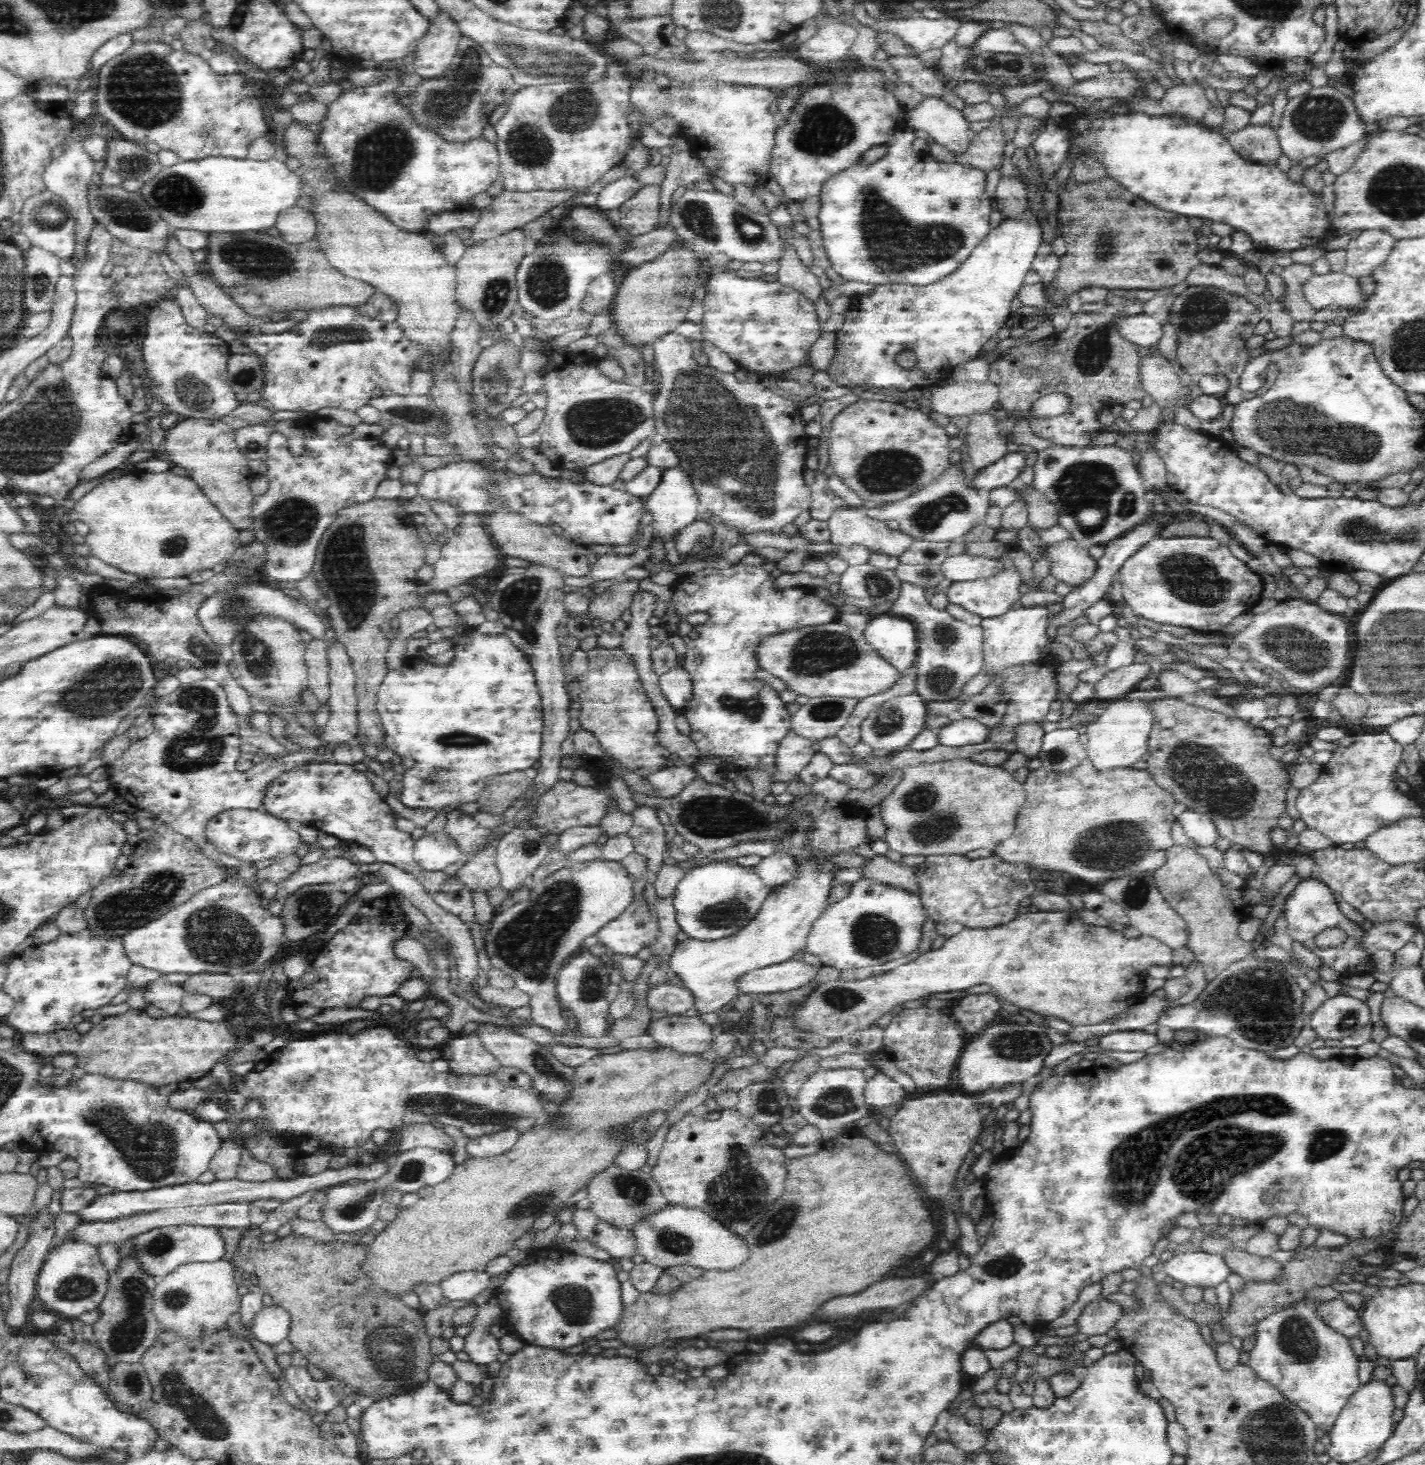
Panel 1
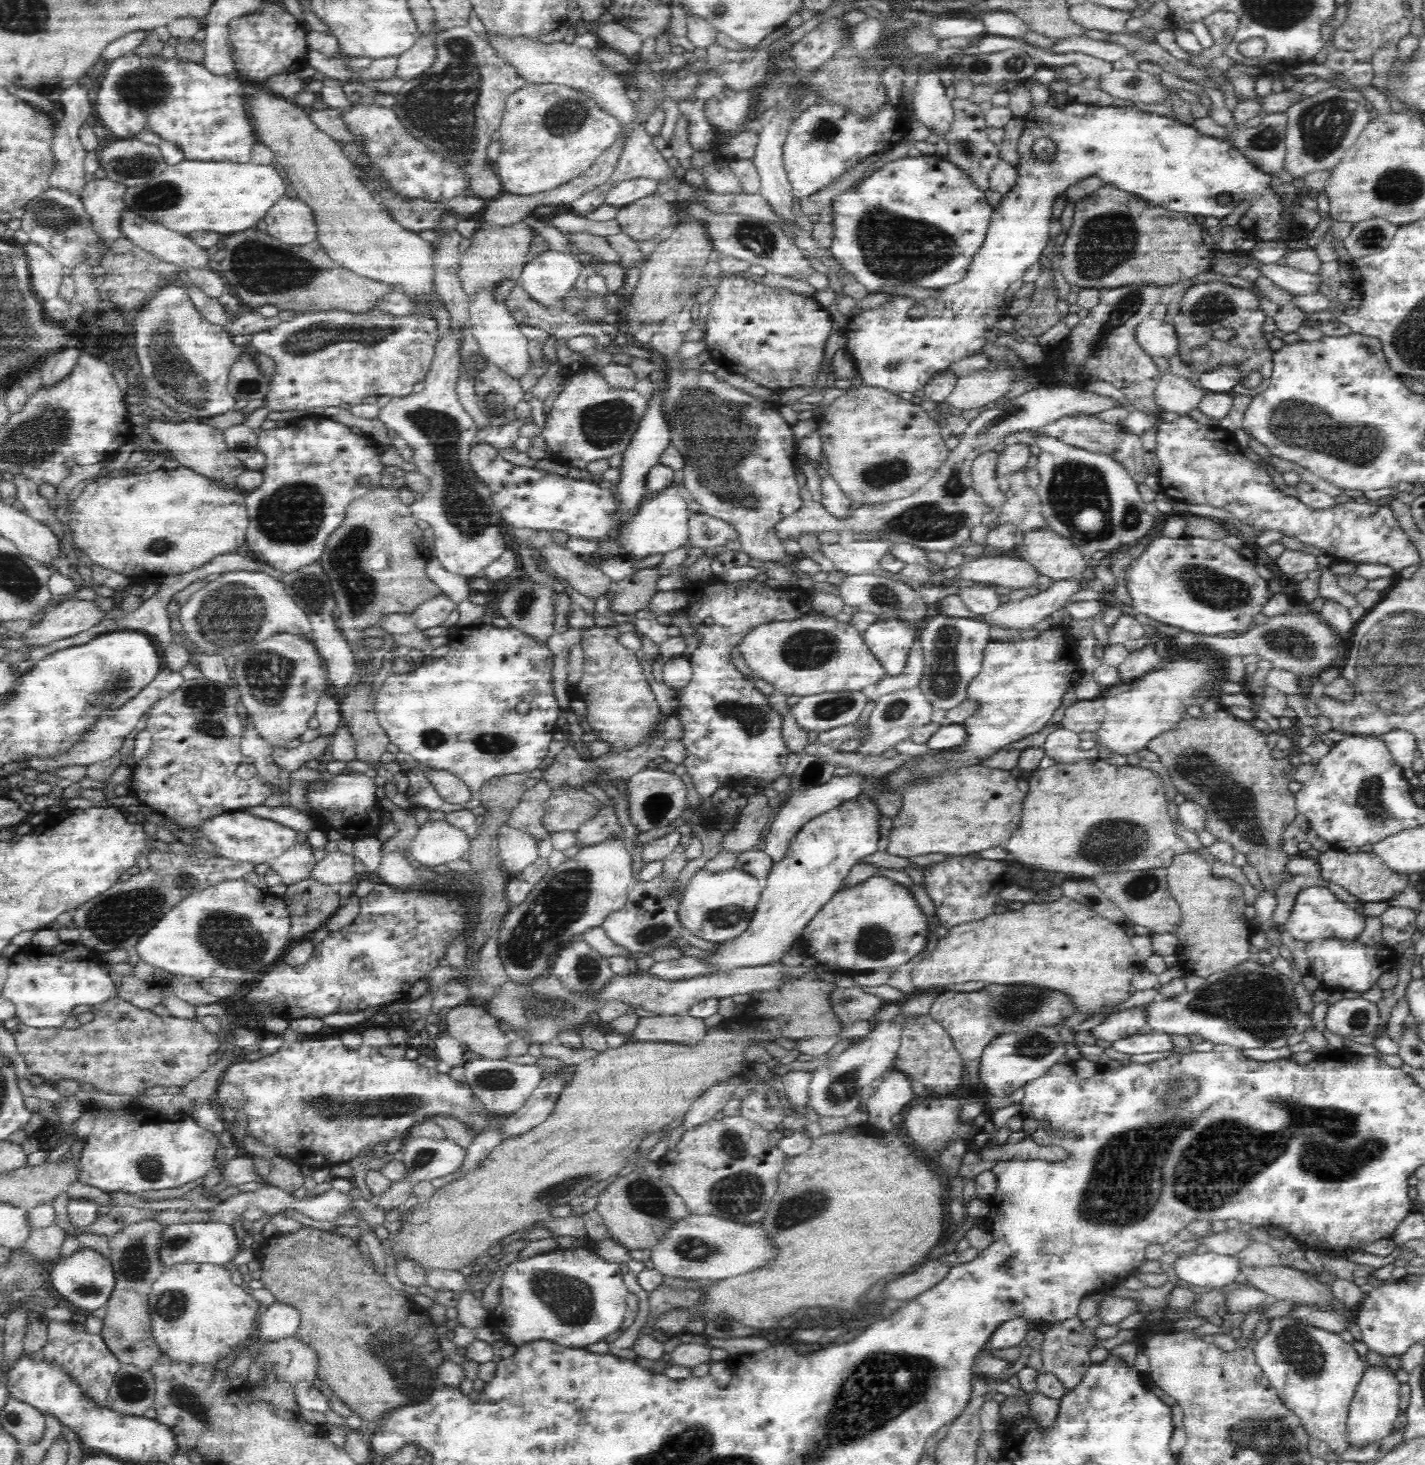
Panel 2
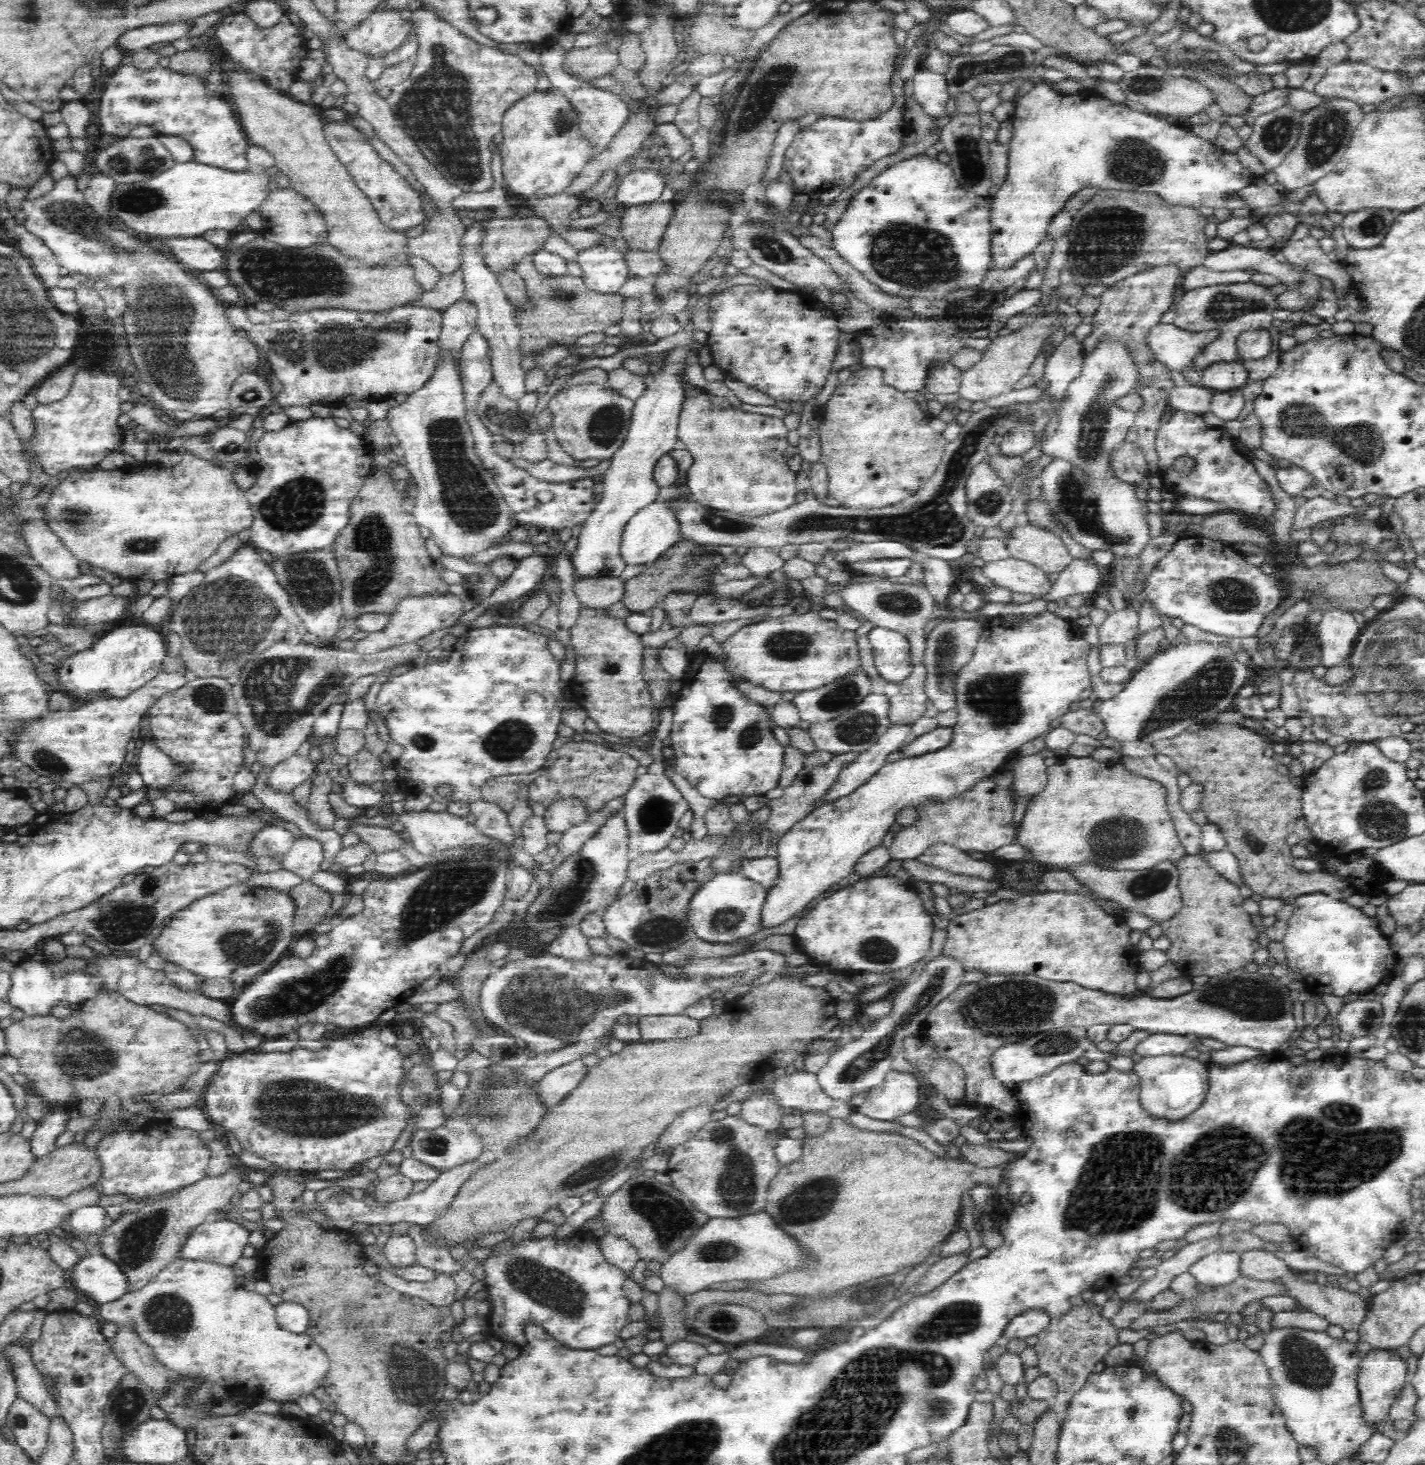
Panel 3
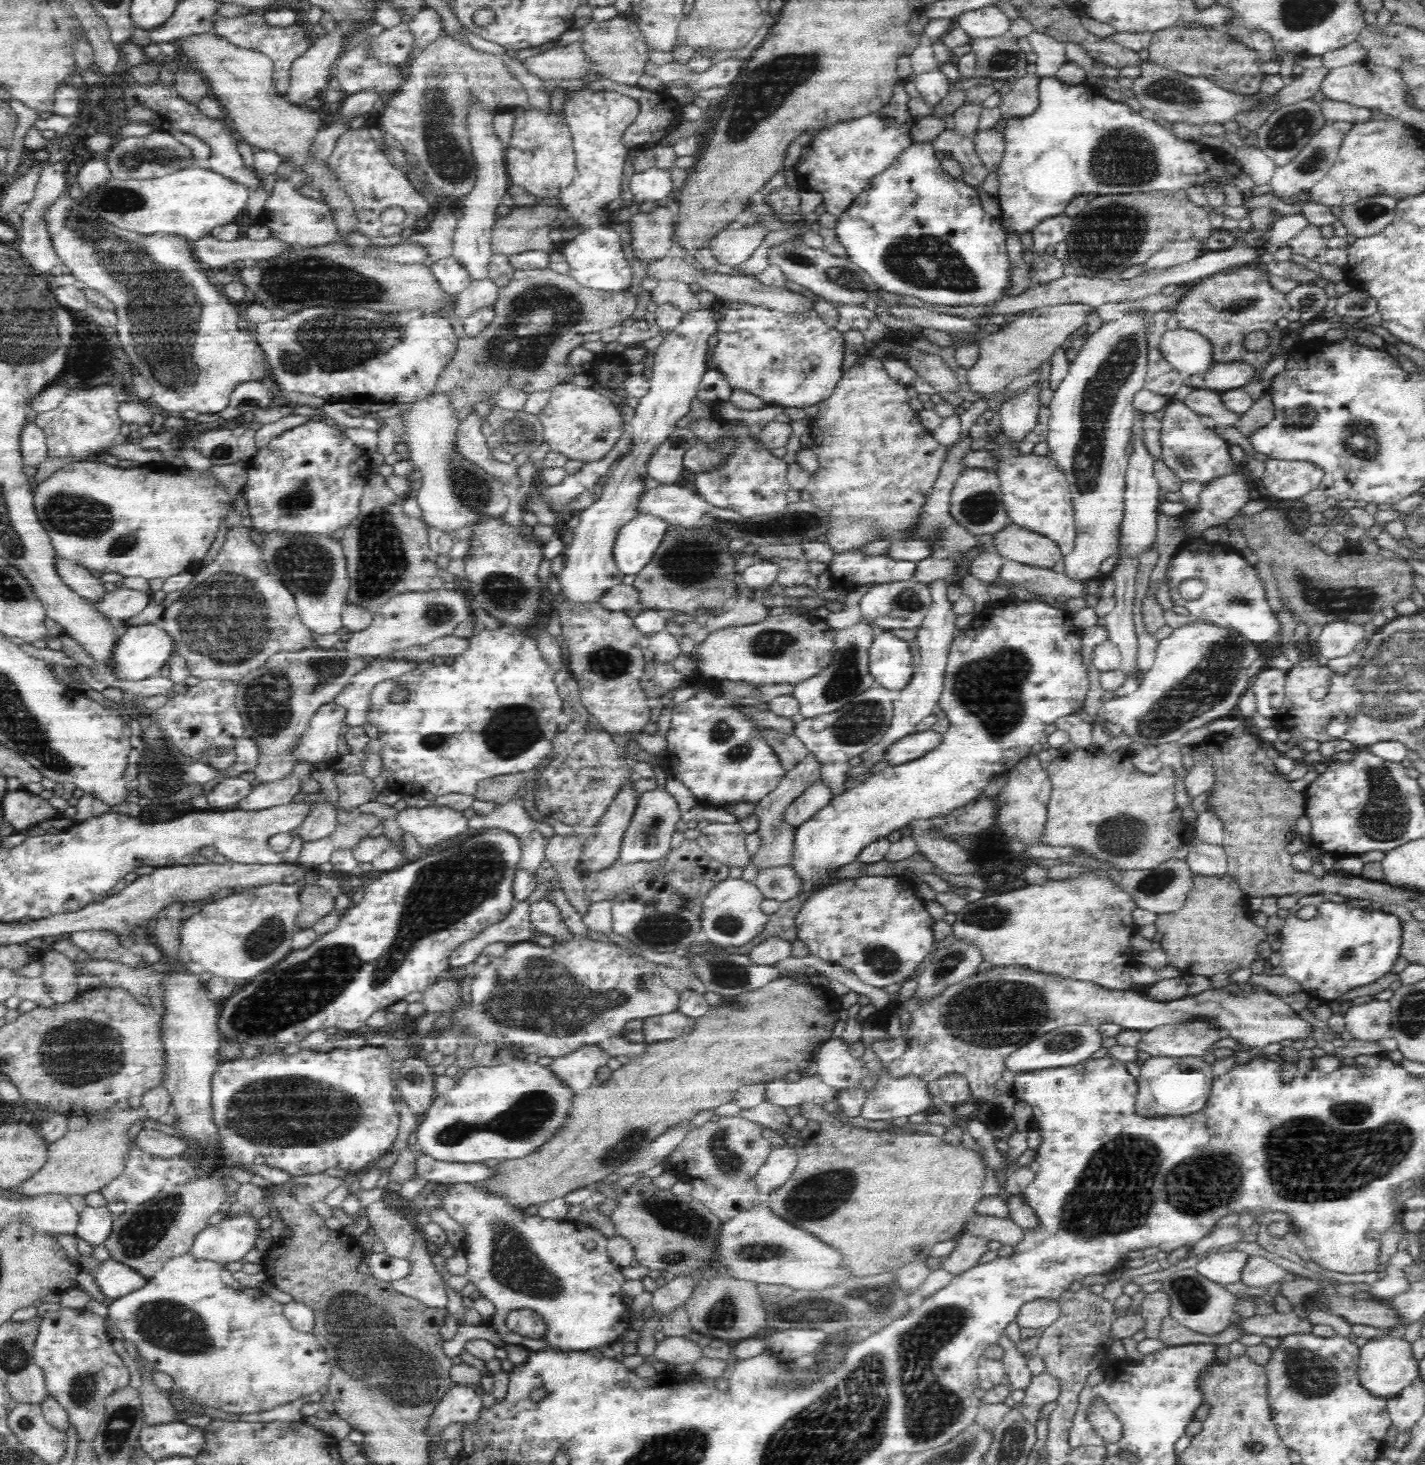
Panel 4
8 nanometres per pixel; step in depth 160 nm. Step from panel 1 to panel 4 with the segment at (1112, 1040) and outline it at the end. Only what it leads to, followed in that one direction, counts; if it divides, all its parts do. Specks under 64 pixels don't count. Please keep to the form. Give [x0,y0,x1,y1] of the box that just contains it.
[1138,1022,1220,1058]

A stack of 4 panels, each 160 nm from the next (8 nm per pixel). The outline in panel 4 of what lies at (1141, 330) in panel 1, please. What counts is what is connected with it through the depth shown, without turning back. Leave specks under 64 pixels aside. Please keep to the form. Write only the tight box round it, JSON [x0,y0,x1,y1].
[1158,327,1213,383]

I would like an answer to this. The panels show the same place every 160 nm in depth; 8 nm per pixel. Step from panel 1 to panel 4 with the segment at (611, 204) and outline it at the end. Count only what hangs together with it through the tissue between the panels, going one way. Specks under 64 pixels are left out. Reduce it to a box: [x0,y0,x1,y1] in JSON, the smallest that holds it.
[629,166,671,209]

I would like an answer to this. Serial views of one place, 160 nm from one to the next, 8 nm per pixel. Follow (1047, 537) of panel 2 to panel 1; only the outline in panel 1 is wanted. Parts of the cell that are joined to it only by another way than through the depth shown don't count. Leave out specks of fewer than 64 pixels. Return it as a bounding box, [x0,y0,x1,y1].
[1043,538,1098,586]

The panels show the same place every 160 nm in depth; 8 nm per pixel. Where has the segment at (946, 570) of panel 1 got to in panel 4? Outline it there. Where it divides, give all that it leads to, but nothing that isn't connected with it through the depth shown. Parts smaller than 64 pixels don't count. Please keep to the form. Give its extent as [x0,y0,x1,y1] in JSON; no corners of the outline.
[999,560,1098,608]

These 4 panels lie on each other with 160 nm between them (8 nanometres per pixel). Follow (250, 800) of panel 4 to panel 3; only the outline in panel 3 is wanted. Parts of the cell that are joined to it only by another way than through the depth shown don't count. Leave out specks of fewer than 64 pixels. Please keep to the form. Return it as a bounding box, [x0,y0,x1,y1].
[270,754,314,793]

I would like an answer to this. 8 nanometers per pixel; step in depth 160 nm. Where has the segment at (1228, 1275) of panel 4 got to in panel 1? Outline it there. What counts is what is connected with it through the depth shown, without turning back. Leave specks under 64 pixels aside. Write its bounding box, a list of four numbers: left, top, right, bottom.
[1161,1250,1232,1289]

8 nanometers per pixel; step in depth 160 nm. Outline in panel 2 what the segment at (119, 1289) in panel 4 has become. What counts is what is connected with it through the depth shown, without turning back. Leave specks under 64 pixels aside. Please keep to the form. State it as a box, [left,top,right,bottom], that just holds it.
[47,1248,115,1312]

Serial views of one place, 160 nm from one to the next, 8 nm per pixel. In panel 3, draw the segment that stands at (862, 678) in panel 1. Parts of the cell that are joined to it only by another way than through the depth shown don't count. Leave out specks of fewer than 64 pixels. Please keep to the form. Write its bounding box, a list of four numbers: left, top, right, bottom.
[720,610,860,692]

